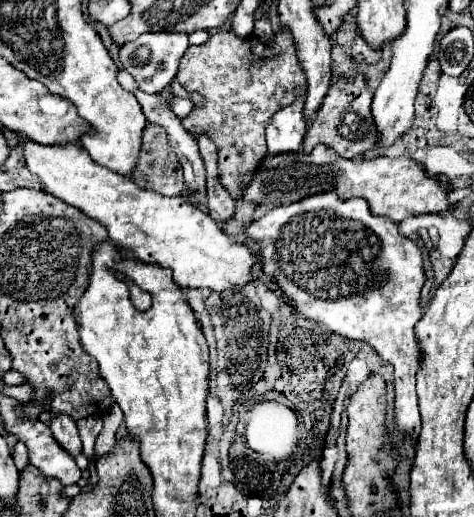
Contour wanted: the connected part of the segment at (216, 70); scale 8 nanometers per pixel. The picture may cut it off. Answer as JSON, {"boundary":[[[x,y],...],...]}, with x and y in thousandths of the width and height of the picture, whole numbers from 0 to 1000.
{"boundary":[[[462,58],[441,70],[441,77],[424,89],[399,89],[382,112],[373,155],[395,178],[416,178],[428,186],[424,205],[407,205],[395,228],[382,232],[386,248],[407,263],[435,259],[449,271],[462,298],[462,348],[475,368],[492,379],[504,379],[508,368],[534,348],[538,329],[546,325],[551,309],[563,302],[563,275],[559,275],[559,248],[572,236],[572,224],[622,197],[622,190],[648,182],[648,155],[627,112],[622,77],[614,62],[580,66],[572,85],[542,77],[538,70],[504,74],[496,62]]]}

